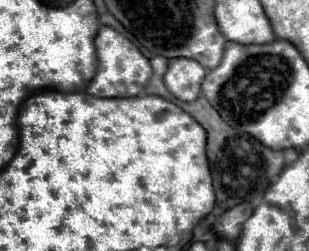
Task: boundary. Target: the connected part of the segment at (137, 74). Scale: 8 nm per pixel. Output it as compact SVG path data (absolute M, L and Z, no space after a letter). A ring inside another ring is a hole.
M101 27L95 37L99 67L97 75L87 87L87 93L95 97L137 97L145 93L145 85L151 77L151 65L149 59L143 57L143 53L121 33L117 33L111 27Z

